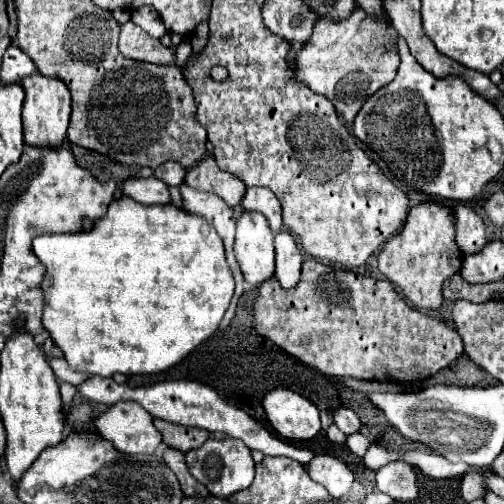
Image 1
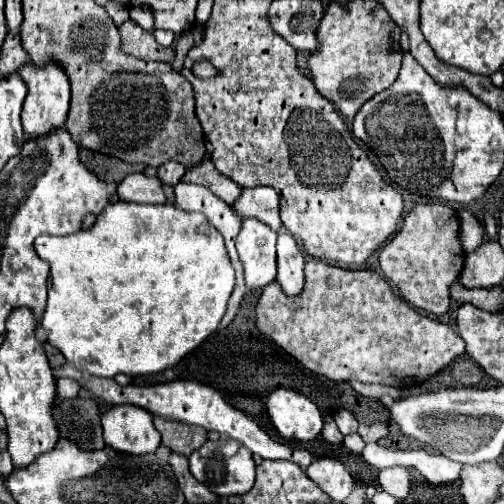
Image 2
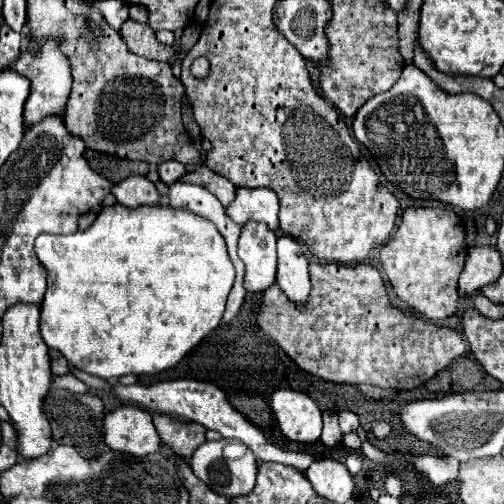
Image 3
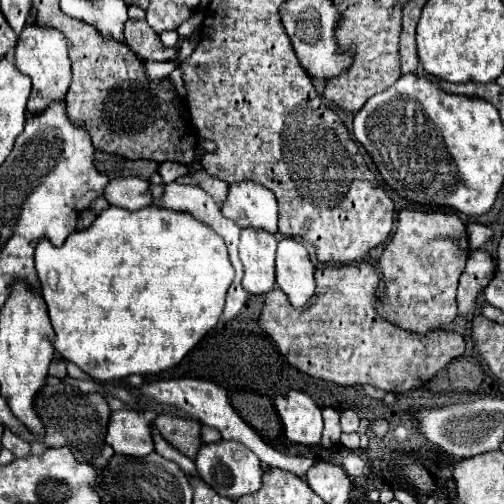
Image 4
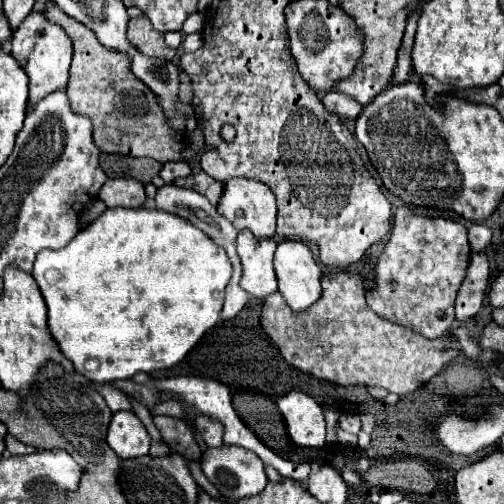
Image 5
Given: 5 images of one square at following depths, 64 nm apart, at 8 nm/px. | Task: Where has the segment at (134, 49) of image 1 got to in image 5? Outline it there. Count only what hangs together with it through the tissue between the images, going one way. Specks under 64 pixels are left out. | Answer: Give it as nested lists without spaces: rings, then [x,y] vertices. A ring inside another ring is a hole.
[[[138,16],[132,18],[128,22],[128,42],[140,50],[144,56],[154,56],[154,58],[162,58],[162,60],[174,60],[176,50],[164,44],[164,38],[160,32],[156,32],[152,28],[152,24],[148,22],[146,16]]]

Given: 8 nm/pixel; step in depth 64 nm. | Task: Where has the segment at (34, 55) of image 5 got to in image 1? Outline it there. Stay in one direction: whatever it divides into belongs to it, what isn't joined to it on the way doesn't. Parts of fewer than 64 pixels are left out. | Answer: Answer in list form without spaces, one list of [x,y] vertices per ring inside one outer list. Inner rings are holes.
[[[42,74],[24,78],[22,86],[26,92],[24,110],[22,110],[24,144],[34,146],[34,148],[50,148],[50,150],[60,148],[66,140],[66,130],[68,130],[68,122],[70,122],[70,114],[72,114],[68,88],[60,80],[46,78]]]

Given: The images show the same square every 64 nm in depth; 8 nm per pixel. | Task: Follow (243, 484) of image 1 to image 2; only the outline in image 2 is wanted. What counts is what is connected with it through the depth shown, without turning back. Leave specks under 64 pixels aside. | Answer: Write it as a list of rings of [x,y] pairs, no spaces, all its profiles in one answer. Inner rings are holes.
[[[206,442],[202,448],[190,454],[188,462],[192,476],[220,498],[244,494],[254,486],[256,464],[248,448],[240,446],[238,454],[224,456],[220,452],[220,444]]]

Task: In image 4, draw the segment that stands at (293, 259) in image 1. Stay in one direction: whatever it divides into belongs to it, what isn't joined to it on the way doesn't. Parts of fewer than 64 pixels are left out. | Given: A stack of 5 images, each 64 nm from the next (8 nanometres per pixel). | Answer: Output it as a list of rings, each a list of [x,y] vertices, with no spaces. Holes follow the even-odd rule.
[[[294,238],[278,242],[276,284],[296,308],[302,308],[314,294],[314,264],[308,258],[308,250]]]

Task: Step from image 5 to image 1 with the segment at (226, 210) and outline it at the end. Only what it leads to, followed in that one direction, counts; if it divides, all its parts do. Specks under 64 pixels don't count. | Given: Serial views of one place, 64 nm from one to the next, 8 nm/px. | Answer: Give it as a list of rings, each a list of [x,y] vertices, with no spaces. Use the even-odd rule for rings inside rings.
[[[248,188],[240,206],[242,206],[242,210],[264,214],[272,232],[280,232],[280,228],[282,228],[282,208],[280,208],[280,202],[274,196],[274,192],[270,192],[268,188]]]

